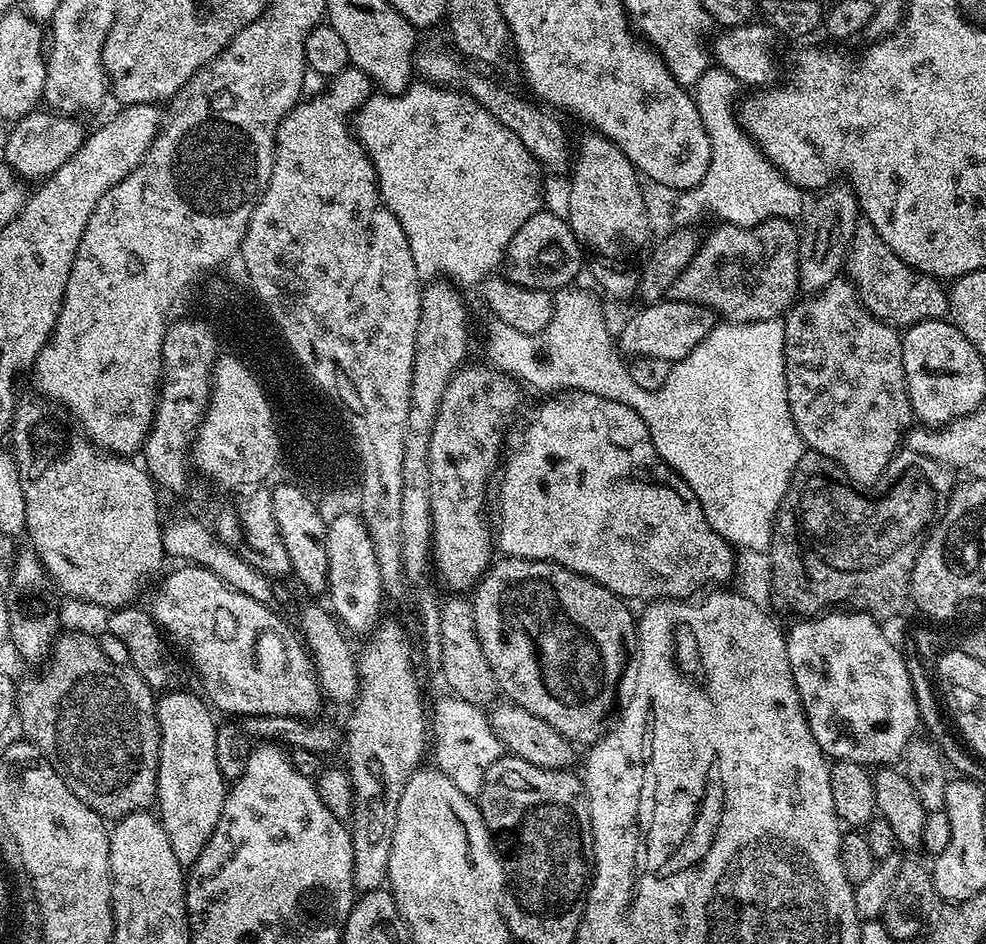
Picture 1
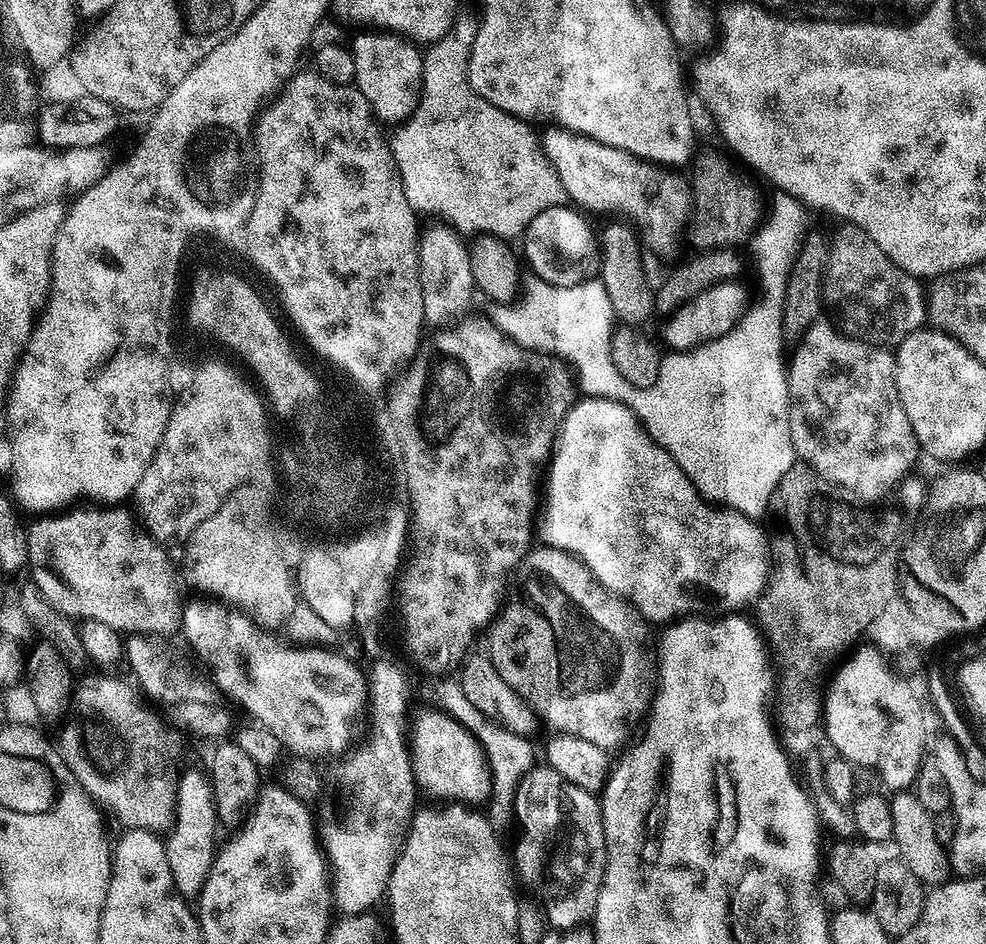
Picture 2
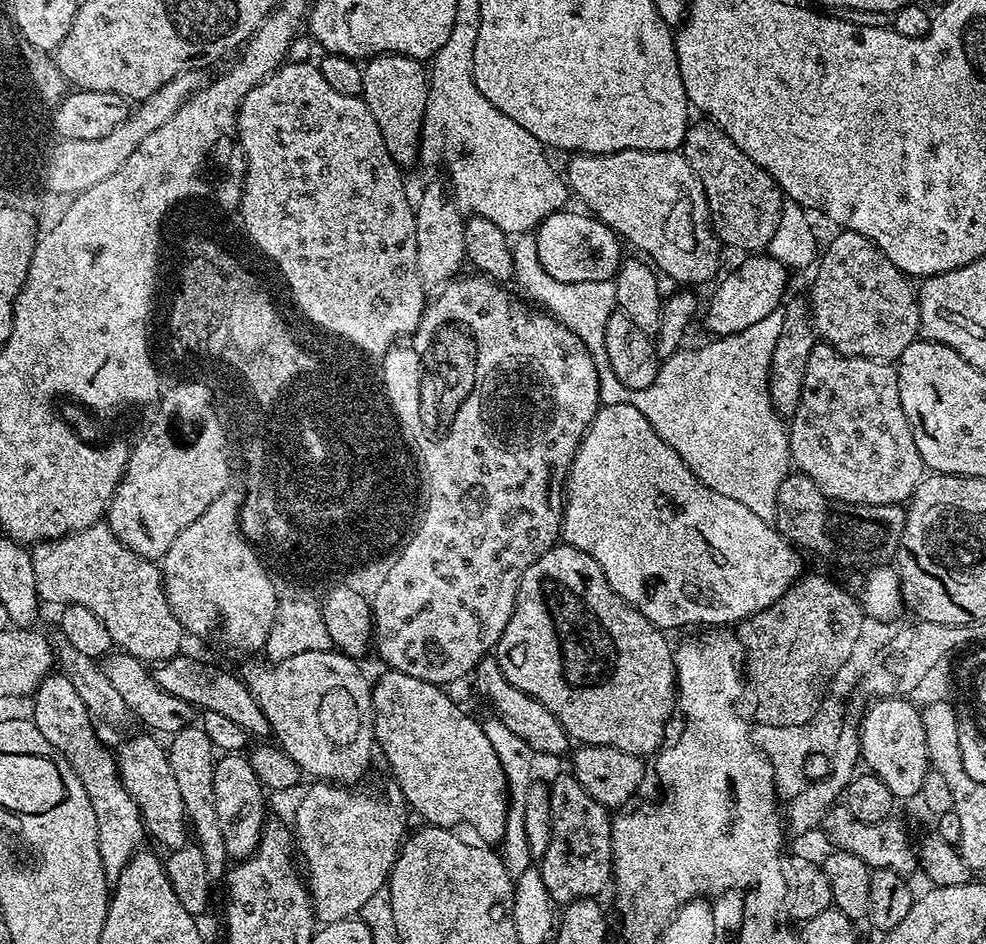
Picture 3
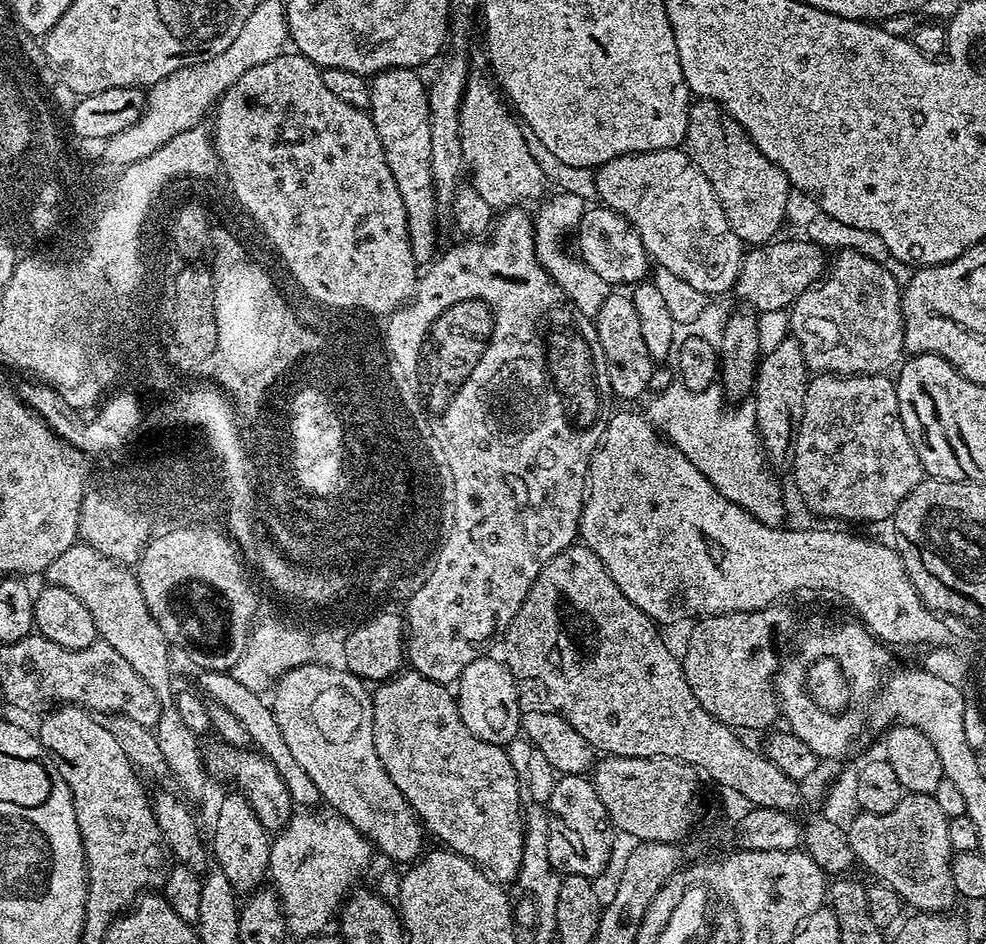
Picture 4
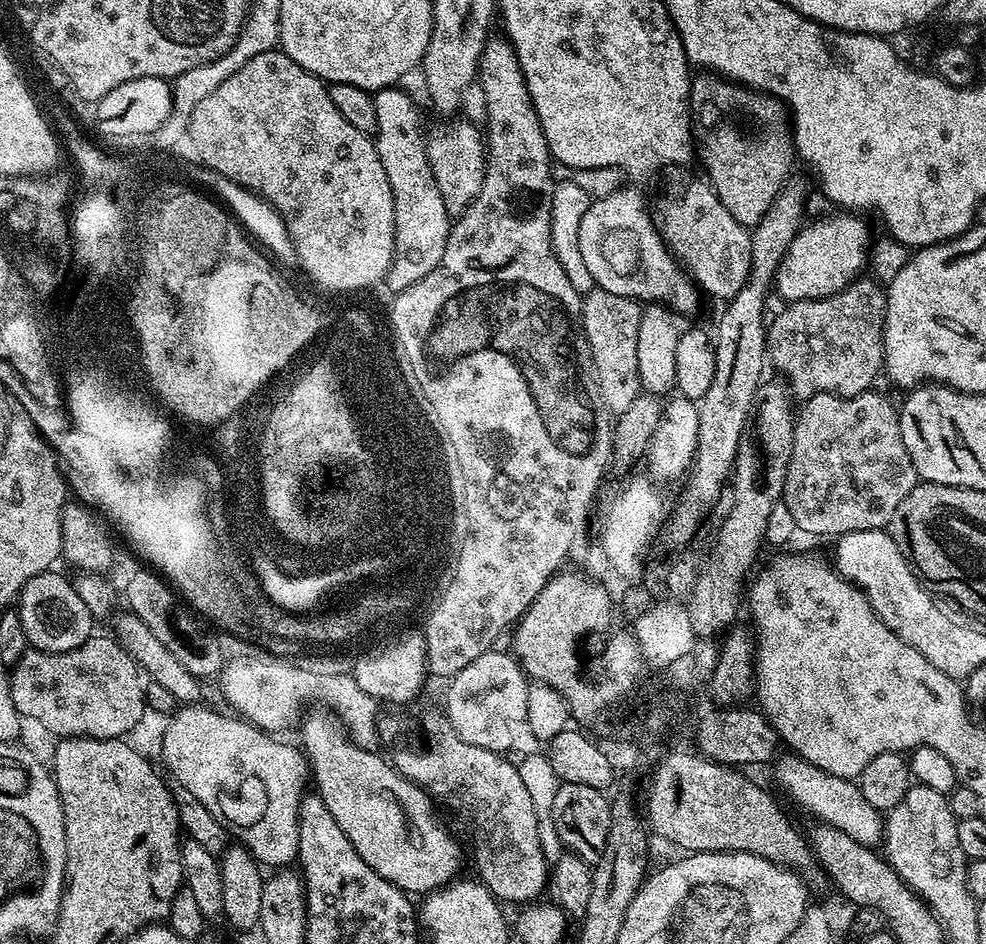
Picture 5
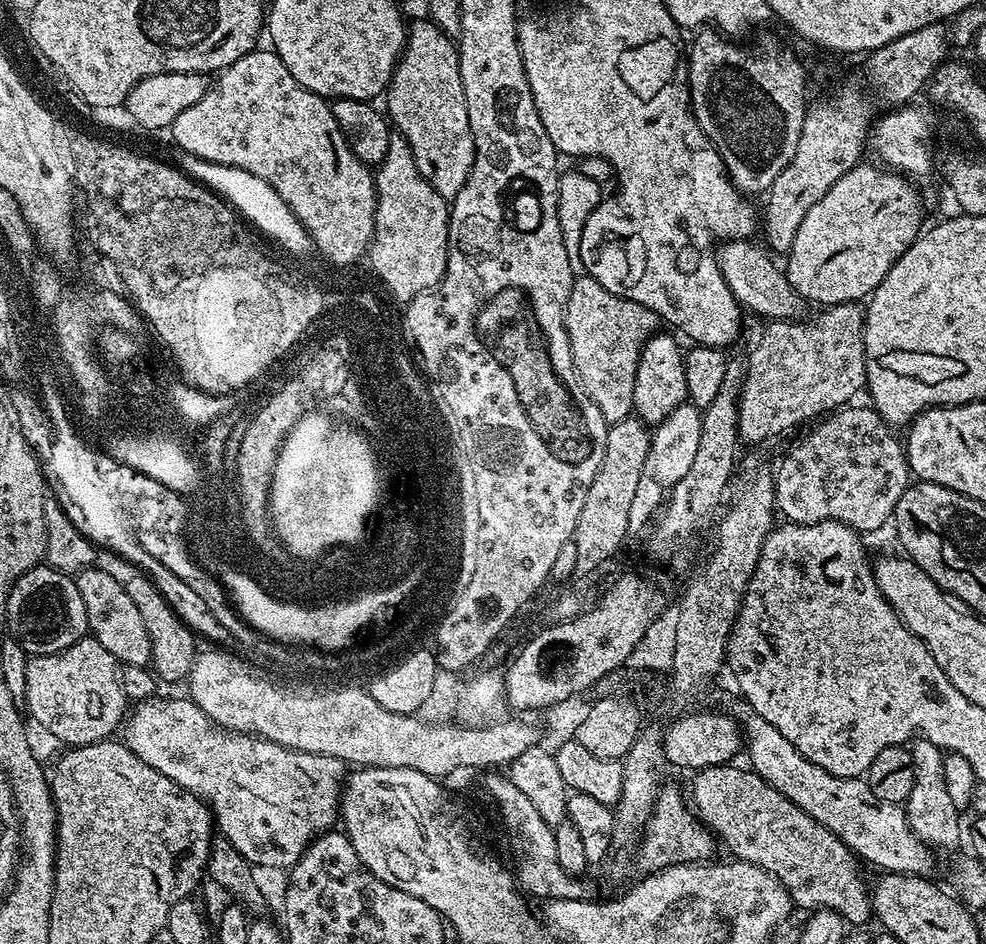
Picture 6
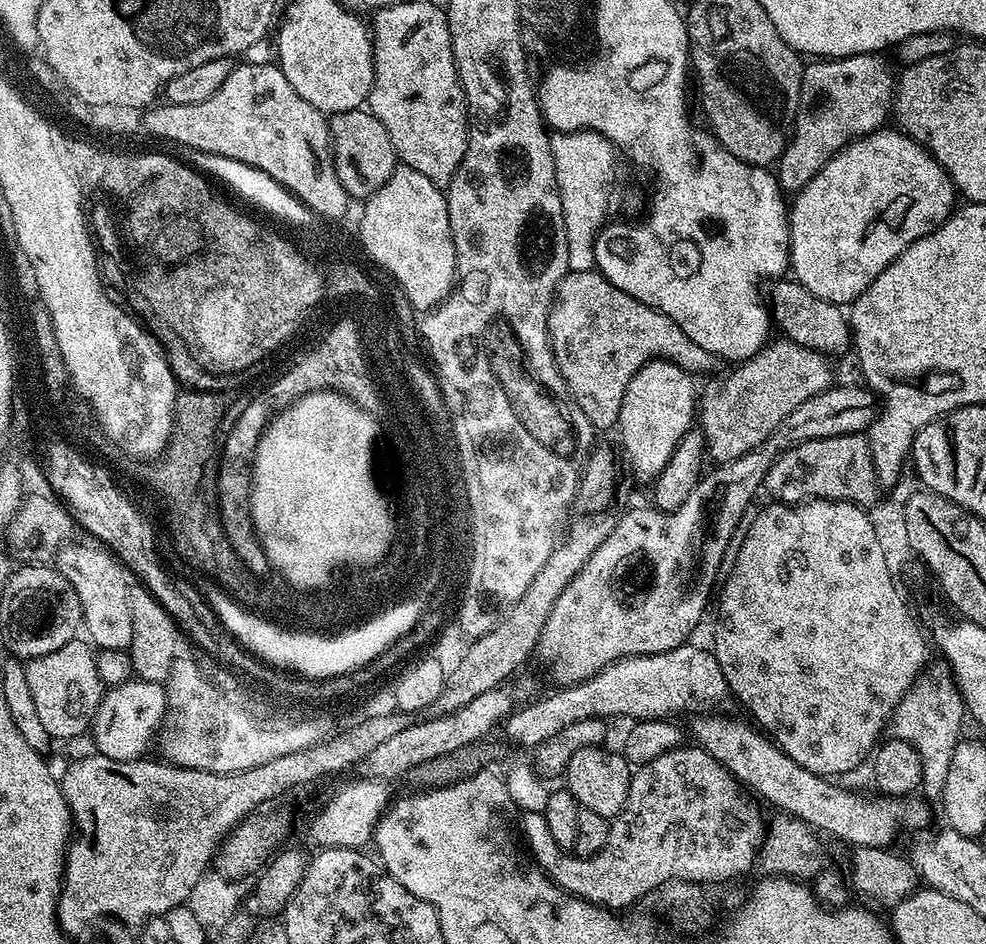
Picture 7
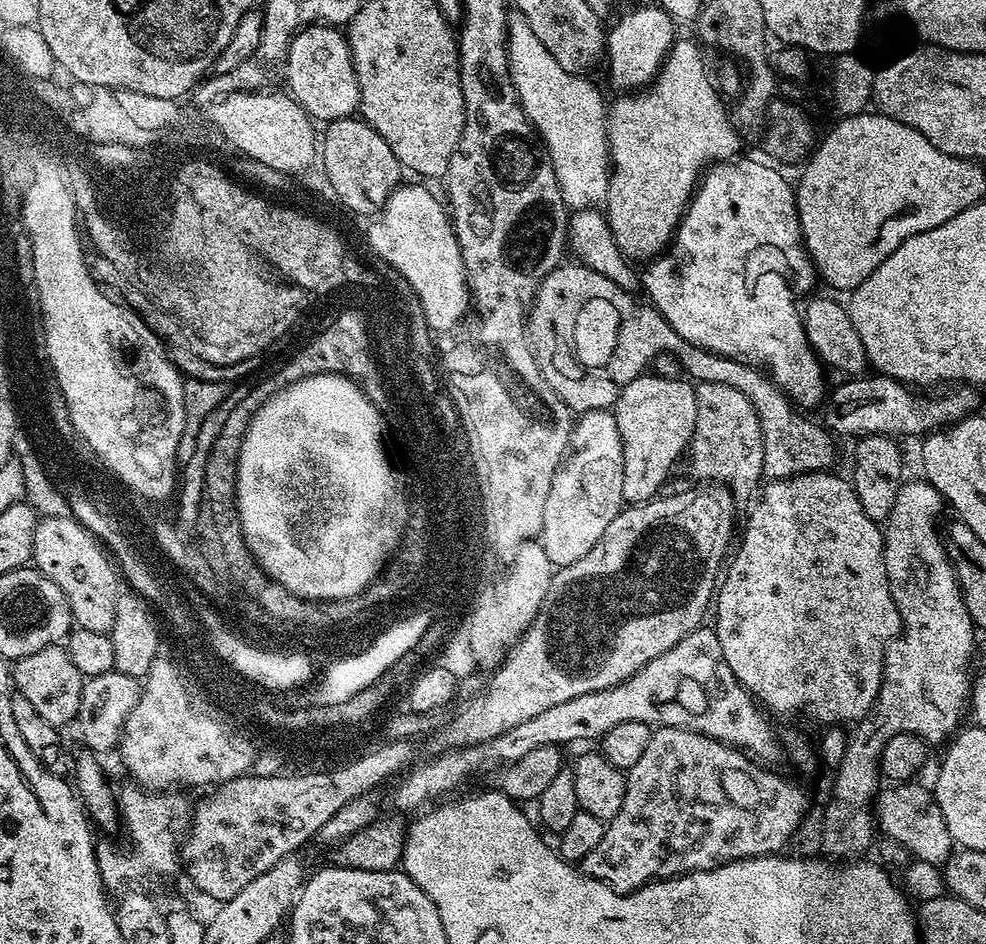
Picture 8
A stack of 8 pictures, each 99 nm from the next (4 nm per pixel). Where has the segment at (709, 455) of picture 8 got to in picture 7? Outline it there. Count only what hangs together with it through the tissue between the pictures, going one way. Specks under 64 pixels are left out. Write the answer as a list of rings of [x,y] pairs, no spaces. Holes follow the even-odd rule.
[[[801,347],[799,353],[800,372],[796,368],[787,368],[782,361],[775,360],[772,356],[761,354],[737,363],[733,367],[736,369],[729,376],[717,375],[712,378],[717,380],[710,381],[705,388],[702,388],[698,396],[698,428],[702,433],[703,447],[704,444],[708,447],[708,452],[716,464],[725,464],[728,460],[742,458],[742,454],[752,452],[754,446],[766,442],[766,438],[774,434],[778,422],[782,422],[786,414],[791,414],[795,408],[802,406],[806,398],[833,387],[834,379],[832,380],[832,368],[828,365],[829,357],[813,348]]]

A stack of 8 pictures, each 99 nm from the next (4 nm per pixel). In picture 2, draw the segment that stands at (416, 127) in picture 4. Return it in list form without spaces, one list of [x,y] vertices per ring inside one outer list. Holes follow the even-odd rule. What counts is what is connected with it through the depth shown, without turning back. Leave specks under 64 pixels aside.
[[[364,30],[350,41],[354,54],[354,74],[356,75],[354,87],[366,98],[372,107],[372,115],[381,125],[399,126],[409,120],[420,101],[420,87],[424,81],[424,58],[421,49],[413,41],[387,30]]]

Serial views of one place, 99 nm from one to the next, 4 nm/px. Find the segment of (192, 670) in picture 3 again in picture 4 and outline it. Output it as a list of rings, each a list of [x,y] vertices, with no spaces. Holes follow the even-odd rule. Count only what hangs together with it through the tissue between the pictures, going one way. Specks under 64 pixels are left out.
[[[201,671],[199,675],[201,688],[199,688],[199,691],[211,703],[224,706],[226,710],[230,710],[230,714],[234,714],[234,718],[238,718],[238,722],[242,722],[246,734],[250,734],[252,739],[252,748],[263,754],[276,767],[282,782],[286,782],[293,805],[304,810],[315,809],[317,807],[315,804],[321,803],[318,786],[314,786],[310,774],[306,774],[306,770],[302,770],[302,766],[298,766],[297,760],[294,759],[294,754],[290,751],[286,738],[282,735],[282,729],[278,727],[278,718],[274,718],[271,703],[261,693],[242,686],[237,679],[231,676],[230,672]]]

